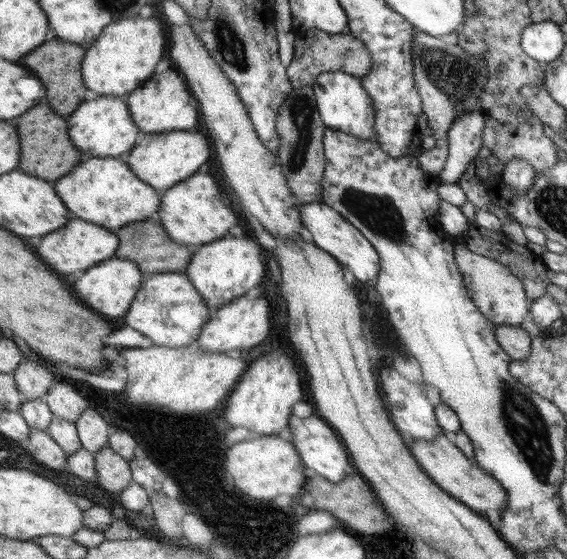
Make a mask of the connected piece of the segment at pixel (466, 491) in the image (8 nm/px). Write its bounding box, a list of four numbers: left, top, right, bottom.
[409,433,507,514]

